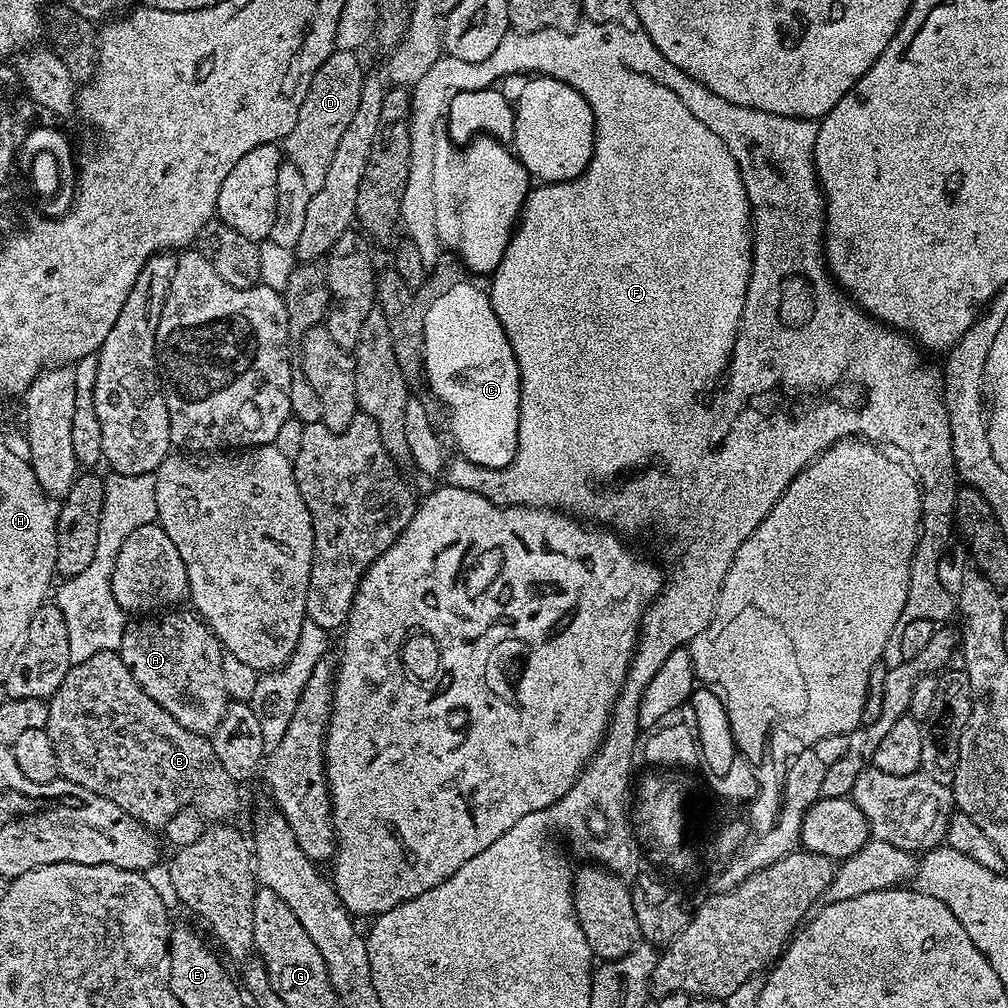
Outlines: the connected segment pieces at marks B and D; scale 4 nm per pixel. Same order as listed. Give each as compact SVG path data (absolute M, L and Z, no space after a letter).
M119 651L94 654L94 658L86 658L86 662L73 664L72 669L66 674L66 678L62 678L62 686L58 686L58 690L47 701L47 706L48 726L46 731L54 746L54 754L58 754L60 776L78 786L86 786L86 790L94 790L94 794L102 794L102 798L110 798L110 802L114 802L114 806L122 806L122 810L126 810L126 814L130 814L146 827L153 830L163 829L164 824L170 822L170 818L174 818L174 814L178 814L178 810L183 808L196 808L212 822L227 821L229 819L227 816L232 816L239 810L240 792L236 789L239 788L238 781L230 778L230 774L226 774L222 762L218 762L218 754L214 754L211 739L208 736L200 736L197 732L191 732L170 714L166 714L166 710L162 710L162 706L158 706L158 702L154 702L154 698L150 698L150 694L146 694L146 690L142 690L142 686L138 686L134 674L130 674Z
M334 51L330 58L326 58L326 62L322 62L322 66L318 66L310 82L310 90L306 90L302 110L298 110L298 122L294 122L294 130L290 130L290 134L282 141L282 152L287 163L302 173L306 190L311 192L322 190L338 142L342 142L342 134L346 126L350 126L354 110L358 110L358 98L362 98L366 75L366 68L360 65L358 57L355 51Z

